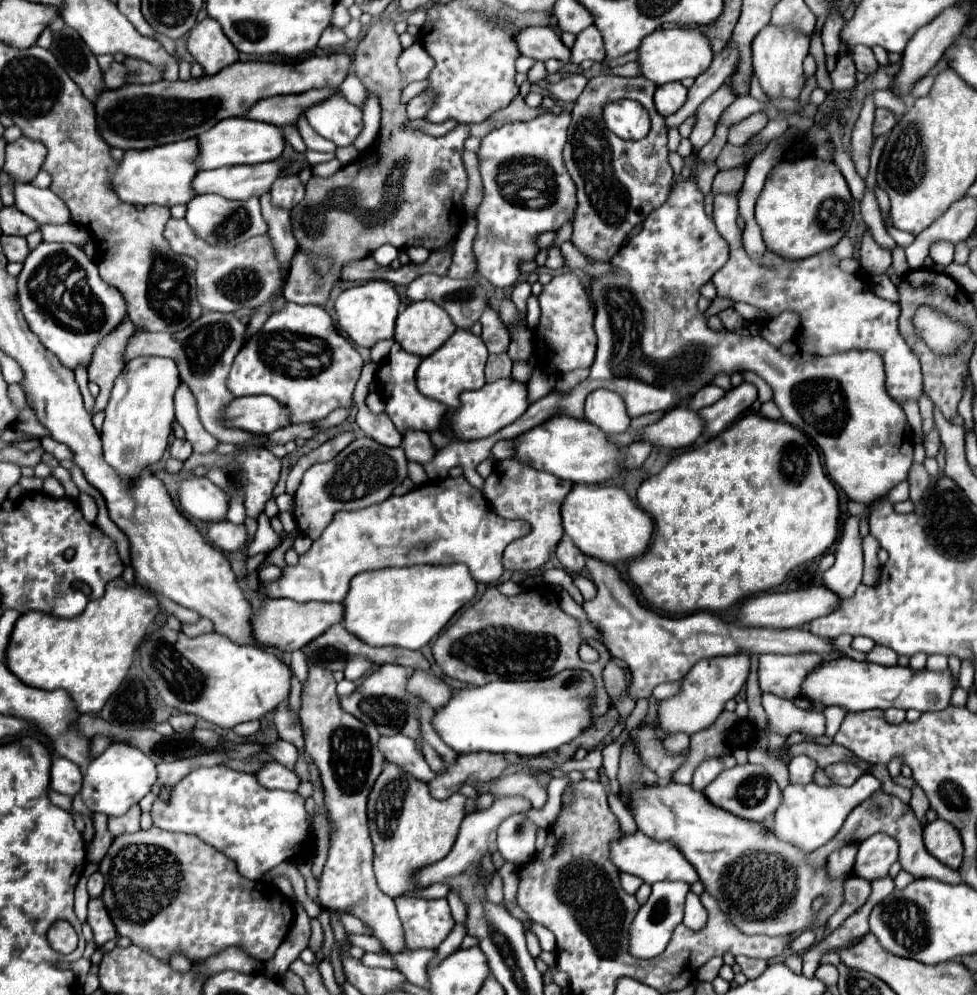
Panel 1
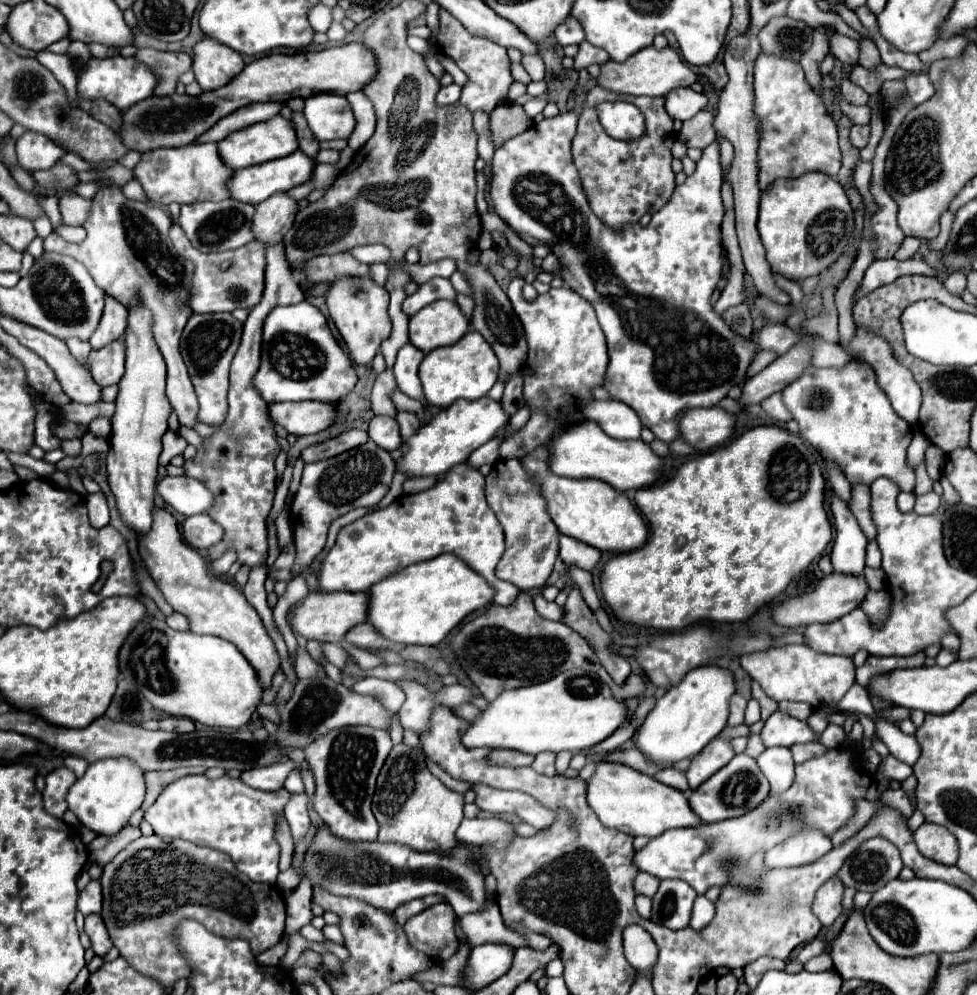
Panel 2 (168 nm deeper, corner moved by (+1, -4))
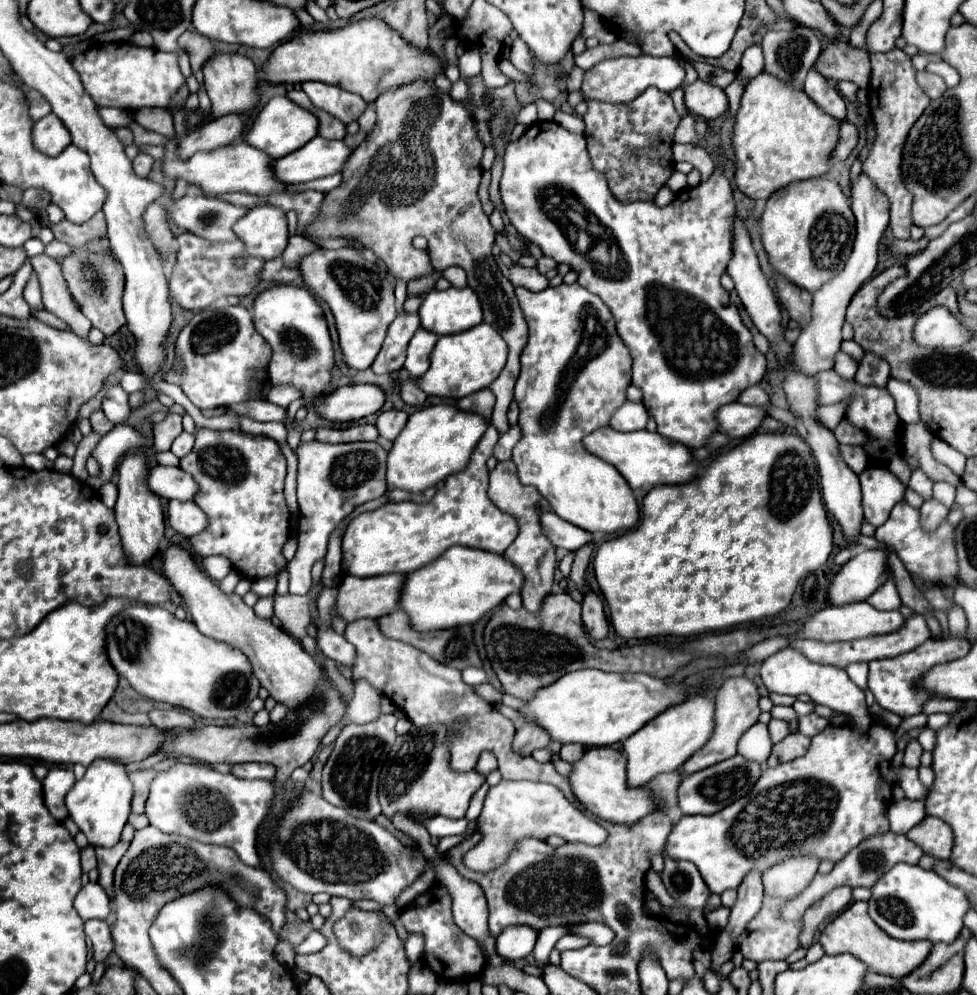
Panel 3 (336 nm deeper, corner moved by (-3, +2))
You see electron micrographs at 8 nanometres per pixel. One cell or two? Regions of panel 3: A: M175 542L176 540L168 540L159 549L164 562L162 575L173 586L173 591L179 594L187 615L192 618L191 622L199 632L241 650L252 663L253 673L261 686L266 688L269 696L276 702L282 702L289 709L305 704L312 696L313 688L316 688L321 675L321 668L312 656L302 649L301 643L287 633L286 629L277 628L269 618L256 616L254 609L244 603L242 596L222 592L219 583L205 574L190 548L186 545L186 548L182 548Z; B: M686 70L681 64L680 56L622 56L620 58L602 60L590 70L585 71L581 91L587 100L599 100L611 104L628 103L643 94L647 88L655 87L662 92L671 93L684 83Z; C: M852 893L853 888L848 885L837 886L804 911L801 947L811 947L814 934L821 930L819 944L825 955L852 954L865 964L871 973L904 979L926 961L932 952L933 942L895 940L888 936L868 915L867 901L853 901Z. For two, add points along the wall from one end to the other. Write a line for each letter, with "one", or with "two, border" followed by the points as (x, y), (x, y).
A: one
B: one
C: two, border (853, 901), (842, 911), (835, 914), (821, 930)

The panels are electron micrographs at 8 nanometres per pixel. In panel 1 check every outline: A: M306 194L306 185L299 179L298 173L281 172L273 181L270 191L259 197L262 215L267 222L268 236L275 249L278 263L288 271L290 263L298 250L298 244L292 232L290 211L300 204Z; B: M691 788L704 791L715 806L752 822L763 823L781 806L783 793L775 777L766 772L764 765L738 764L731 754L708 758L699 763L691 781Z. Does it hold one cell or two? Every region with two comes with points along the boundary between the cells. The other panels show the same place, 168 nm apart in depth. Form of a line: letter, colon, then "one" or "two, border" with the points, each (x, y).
A: two, border (270, 191), (270, 200), (279, 208), (289, 211)
B: two, border (736, 765), (725, 769), (704, 791)

